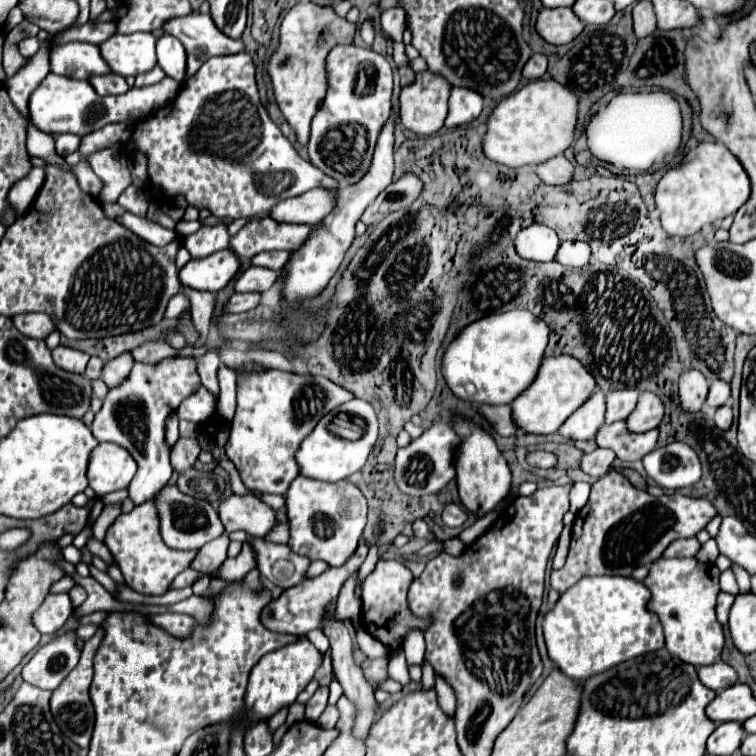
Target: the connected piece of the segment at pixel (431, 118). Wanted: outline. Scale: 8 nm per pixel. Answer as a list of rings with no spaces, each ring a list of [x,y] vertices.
[[[429,69],[417,73],[411,85],[405,85],[399,95],[401,123],[417,135],[435,135],[447,117],[447,99],[451,83],[437,77]]]

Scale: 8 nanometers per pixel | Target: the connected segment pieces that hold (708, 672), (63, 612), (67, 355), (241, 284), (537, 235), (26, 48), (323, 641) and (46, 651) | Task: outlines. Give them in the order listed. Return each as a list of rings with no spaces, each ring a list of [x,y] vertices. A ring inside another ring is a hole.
[[[715,661],[711,665],[703,665],[703,667],[697,669],[697,673],[699,673],[701,683],[705,687],[713,689],[715,693],[719,693],[719,691],[723,691],[723,689],[727,689],[727,687],[737,683],[735,669],[731,665],[727,665],[727,663],[723,663],[723,661]]]
[[[49,593],[43,605],[33,613],[31,623],[41,633],[59,631],[71,615],[71,599],[67,593]]]
[[[57,345],[53,349],[53,361],[65,369],[65,371],[71,371],[71,373],[85,373],[85,367],[87,367],[87,361],[89,361],[89,355],[83,353],[83,351],[77,351],[77,349],[71,349],[71,347],[65,347],[65,345]]]
[[[249,267],[247,271],[243,271],[237,281],[235,281],[235,291],[239,293],[247,293],[247,291],[255,291],[255,293],[263,293],[267,291],[277,279],[277,273],[273,269],[265,269],[265,267]]]
[[[531,225],[517,233],[515,249],[529,261],[553,261],[559,249],[557,233],[547,225]]]
[[[27,37],[25,41],[19,43],[19,51],[23,57],[33,57],[39,49],[39,39],[37,37]]]
[[[315,629],[315,631],[311,631],[309,635],[307,635],[307,639],[319,649],[319,653],[325,653],[327,649],[329,649],[329,639],[321,633],[321,629]]]
[[[69,631],[45,647],[41,647],[33,659],[23,667],[23,679],[41,689],[57,689],[59,683],[79,663],[79,649],[75,647],[75,633]]]

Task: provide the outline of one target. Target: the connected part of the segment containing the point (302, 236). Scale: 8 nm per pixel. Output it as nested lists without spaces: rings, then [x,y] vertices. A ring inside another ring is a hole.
[[[259,217],[247,223],[235,237],[229,241],[229,249],[239,259],[251,259],[261,251],[295,251],[309,235],[311,227],[307,225],[285,225],[271,221],[269,217]]]

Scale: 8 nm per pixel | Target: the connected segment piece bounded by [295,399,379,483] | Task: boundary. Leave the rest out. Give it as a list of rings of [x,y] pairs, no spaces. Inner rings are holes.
[[[353,399],[353,401],[347,401],[347,403],[339,405],[337,409],[333,409],[331,413],[327,413],[327,415],[317,423],[317,427],[311,431],[311,435],[307,435],[307,437],[303,439],[303,443],[299,445],[297,457],[295,457],[295,461],[299,463],[299,473],[301,473],[303,477],[311,477],[311,479],[319,479],[319,481],[329,481],[329,483],[337,483],[337,481],[341,481],[341,479],[347,479],[349,475],[357,473],[357,471],[365,465],[365,461],[367,461],[367,457],[369,457],[369,453],[371,453],[375,441],[377,441],[377,433],[379,433],[377,415],[375,415],[375,409],[373,409],[367,401],[363,401],[363,399]],[[339,413],[345,413],[347,417],[357,417],[357,419],[365,421],[363,433],[361,433],[359,439],[355,439],[355,441],[343,439],[343,437],[339,437],[339,435],[335,435],[335,433],[331,431],[333,423],[335,423],[335,417],[337,417]]]

